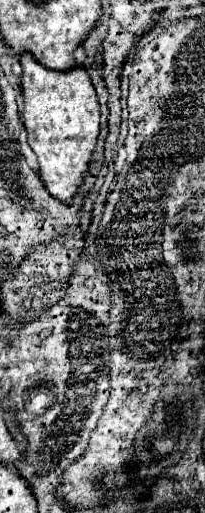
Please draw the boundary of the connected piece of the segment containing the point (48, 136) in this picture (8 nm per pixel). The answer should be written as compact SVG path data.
M32 55L20 57L22 65L22 97L24 97L24 127L28 143L38 157L40 175L52 197L72 205L78 187L82 185L96 149L100 133L100 103L86 69L76 67L66 73L42 67Z

